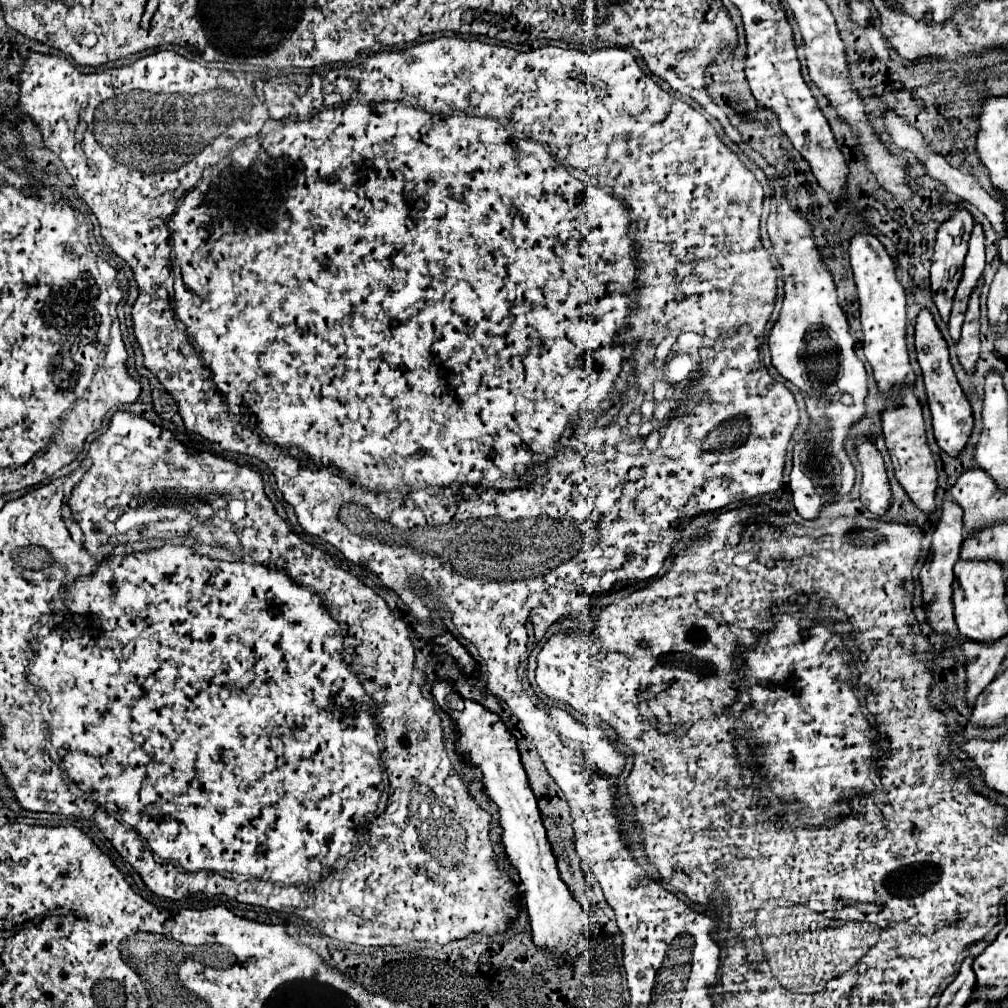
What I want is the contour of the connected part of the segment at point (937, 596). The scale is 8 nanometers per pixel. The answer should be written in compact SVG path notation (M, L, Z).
M945 496L943 500L943 512L939 522L935 524L933 530L933 544L927 560L923 562L921 568L921 584L923 584L923 600L929 604L927 608L927 620L935 632L951 634L953 638L957 636L957 626L953 620L953 602L951 602L951 584L953 584L953 566L959 560L959 550L961 550L961 540L963 540L963 512L961 506L953 502L951 496Z

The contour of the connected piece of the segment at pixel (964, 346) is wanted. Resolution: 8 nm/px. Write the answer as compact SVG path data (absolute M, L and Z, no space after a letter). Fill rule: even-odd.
M983 278L977 282L975 290L971 292L961 338L955 344L959 362L961 362L961 366L965 366L967 372L973 372L975 362L979 358L979 292L981 292L981 286L983 286Z

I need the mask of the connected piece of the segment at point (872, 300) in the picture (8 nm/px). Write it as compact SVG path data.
M855 232L849 242L851 268L855 274L857 294L859 294L859 312L863 326L863 352L869 360L879 390L887 396L889 390L897 384L913 384L915 374L911 370L905 346L905 290L895 274L895 262L873 234Z

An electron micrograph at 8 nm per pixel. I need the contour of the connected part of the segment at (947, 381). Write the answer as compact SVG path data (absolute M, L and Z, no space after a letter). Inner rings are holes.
M923 308L917 316L915 350L917 350L919 366L923 370L923 382L925 382L925 390L927 390L927 406L931 410L931 424L933 424L935 440L947 454L957 456L963 450L963 446L967 444L967 438L973 430L973 414L971 414L967 396L963 394L963 390L955 378L953 366L949 362L947 342L943 340L941 332L927 308Z

